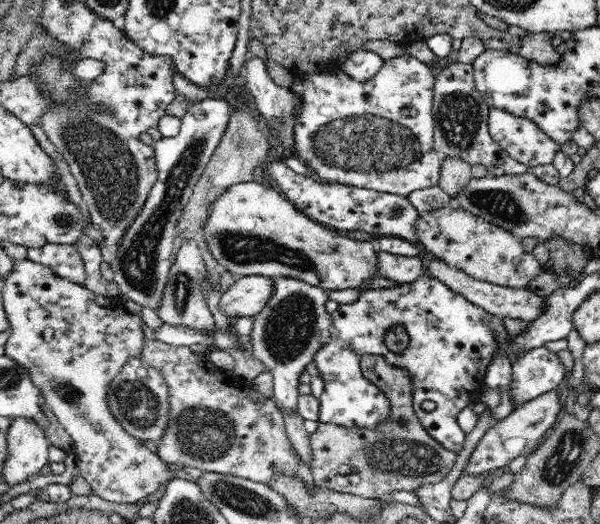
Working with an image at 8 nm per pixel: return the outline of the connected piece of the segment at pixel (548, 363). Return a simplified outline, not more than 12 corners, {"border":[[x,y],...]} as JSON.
{"border":[[545,347],[512,363],[519,404],[562,388],[568,377]]}

